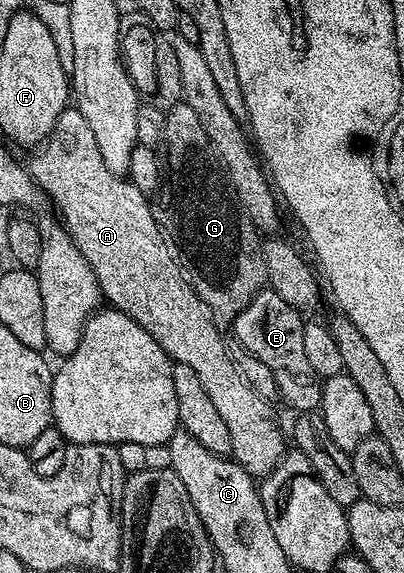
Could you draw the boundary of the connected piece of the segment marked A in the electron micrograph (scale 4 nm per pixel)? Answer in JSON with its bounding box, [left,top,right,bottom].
[29,107,285,479]

